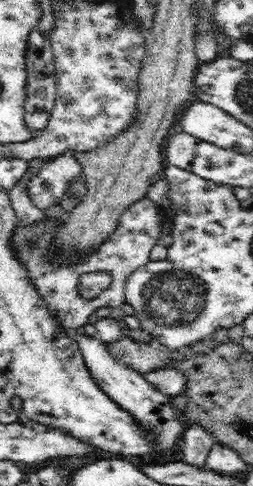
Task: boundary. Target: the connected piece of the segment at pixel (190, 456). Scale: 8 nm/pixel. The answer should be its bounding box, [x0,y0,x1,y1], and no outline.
[182,425,215,469]

